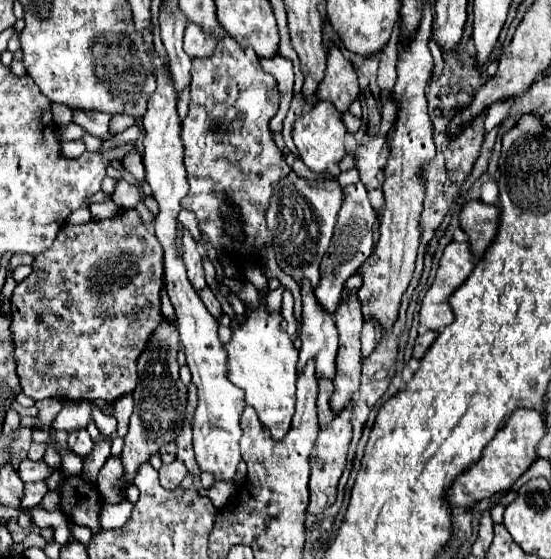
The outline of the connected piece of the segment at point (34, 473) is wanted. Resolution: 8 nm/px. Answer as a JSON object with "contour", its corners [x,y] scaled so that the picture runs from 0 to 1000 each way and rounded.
{"contour":[[[42,821],[31,835],[31,850],[49,864],[49,860],[74,860],[85,857],[100,839],[93,839],[89,832],[82,832],[82,825],[56,825],[56,821]]]}

